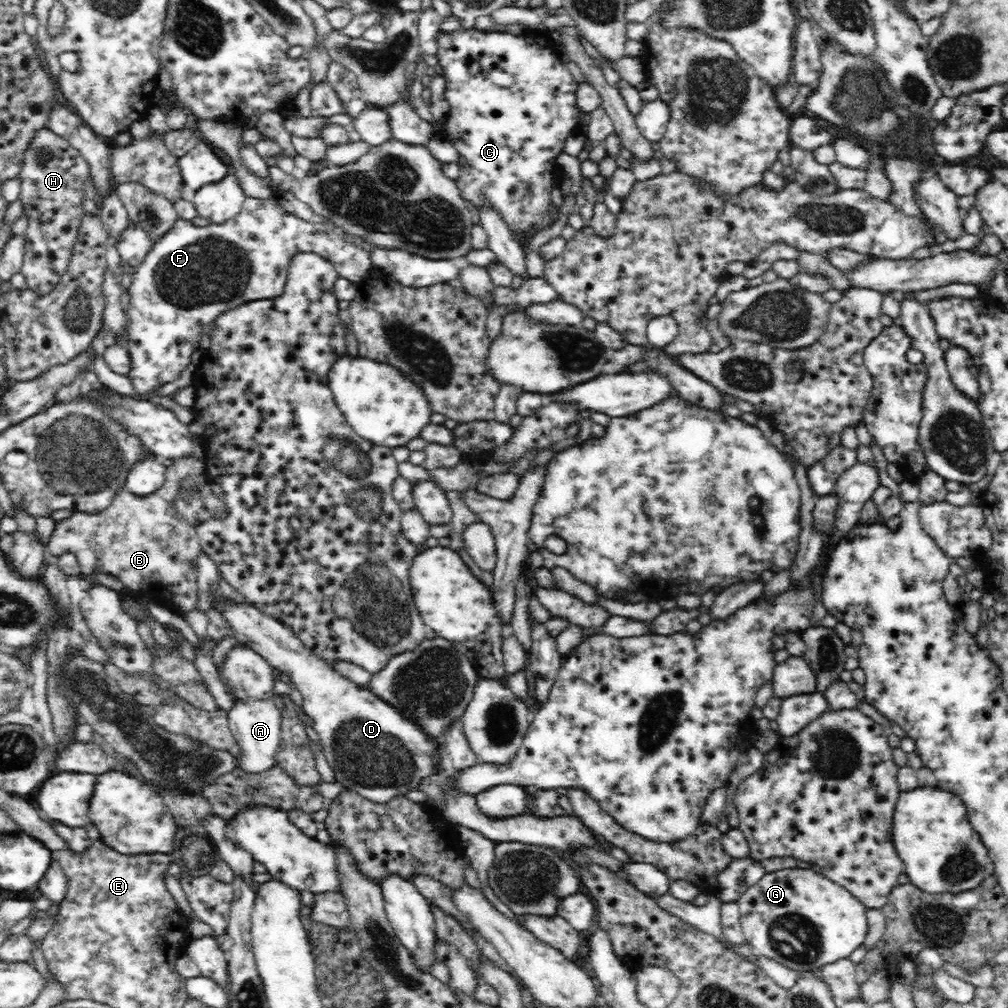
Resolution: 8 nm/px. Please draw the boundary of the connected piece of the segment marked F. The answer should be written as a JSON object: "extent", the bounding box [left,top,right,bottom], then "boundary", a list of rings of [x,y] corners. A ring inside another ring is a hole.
{"extent":[125,197,372,394],"boundary":[[[248,197],[244,202],[243,208],[240,213],[236,214],[224,222],[210,223],[207,226],[196,226],[190,220],[184,220],[183,218],[176,218],[172,228],[166,230],[164,234],[160,235],[160,238],[153,241],[151,249],[145,254],[142,262],[136,267],[136,272],[132,276],[131,285],[129,286],[129,294],[131,295],[130,307],[128,310],[128,325],[129,325],[129,340],[125,344],[130,351],[132,357],[132,370],[127,374],[134,383],[134,386],[138,389],[138,392],[145,394],[147,391],[154,389],[155,387],[162,386],[167,382],[172,382],[179,378],[180,373],[184,372],[190,364],[190,358],[194,354],[194,350],[200,350],[200,340],[202,336],[211,336],[215,329],[215,324],[220,315],[228,309],[232,309],[235,306],[240,306],[240,303],[247,303],[252,299],[260,298],[272,298],[282,294],[285,289],[286,281],[288,280],[289,268],[293,258],[298,253],[312,251],[316,254],[323,255],[327,258],[336,269],[338,276],[348,279],[351,285],[354,285],[372,266],[371,255],[368,251],[352,245],[352,243],[346,242],[344,237],[334,232],[332,225],[328,223],[321,223],[316,220],[306,221],[299,218],[296,215],[284,211],[279,203],[274,199],[258,199]]]}

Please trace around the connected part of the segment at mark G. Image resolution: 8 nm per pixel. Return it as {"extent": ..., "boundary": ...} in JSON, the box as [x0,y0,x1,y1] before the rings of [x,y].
{"extent":[737,868,867,970],"boundary":[[[811,868],[767,871],[737,904],[744,937],[752,949],[792,970],[817,970],[826,962],[850,957],[866,937],[867,907],[846,887]]]}

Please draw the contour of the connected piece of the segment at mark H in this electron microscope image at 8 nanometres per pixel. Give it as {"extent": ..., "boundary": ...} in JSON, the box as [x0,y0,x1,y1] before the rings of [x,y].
{"extent":[18,129,88,294],"boundary":[[[42,129],[30,141],[23,156],[23,165],[19,175],[23,185],[18,198],[21,199],[23,208],[27,210],[29,216],[32,216],[32,228],[24,234],[26,242],[30,242],[30,244],[25,246],[21,272],[25,276],[29,288],[44,294],[60,280],[61,274],[64,274],[68,266],[72,242],[76,236],[76,226],[80,224],[80,214],[84,211],[81,204],[84,195],[82,188],[83,181],[88,177],[88,165],[80,151],[76,150],[76,147],[72,146],[65,138],[52,132],[51,129]]]}

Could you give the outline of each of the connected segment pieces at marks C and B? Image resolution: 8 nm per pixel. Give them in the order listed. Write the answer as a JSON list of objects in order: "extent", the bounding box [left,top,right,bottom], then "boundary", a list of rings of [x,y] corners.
[{"extent":[436,26,582,228],"boundary":[[[470,26],[454,32],[436,30],[438,63],[444,70],[448,112],[442,117],[443,130],[448,140],[467,160],[467,167],[456,179],[463,199],[480,203],[492,203],[510,225],[519,228],[530,226],[540,218],[549,202],[551,185],[555,183],[559,169],[555,158],[563,152],[564,142],[576,132],[582,111],[576,106],[578,83],[562,60],[558,62],[550,54],[550,46],[540,48],[524,35],[510,32],[484,32]]]},{"extent":[48,458,204,616],"boundary":[[[182,458],[167,468],[165,484],[146,498],[122,490],[104,510],[92,514],[72,511],[70,516],[54,520],[48,540],[49,556],[73,552],[84,575],[108,574],[134,592],[154,592],[182,616],[190,614],[198,604],[196,560],[203,549],[194,525],[179,512],[176,501],[182,483],[192,477],[203,479],[204,472],[203,462]]]}]

